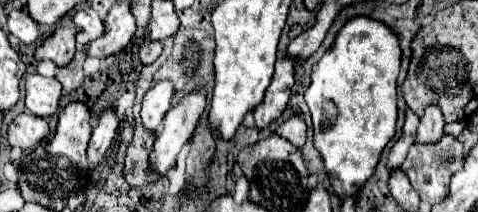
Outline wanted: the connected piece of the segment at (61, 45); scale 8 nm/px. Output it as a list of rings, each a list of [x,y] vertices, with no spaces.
[[[64,20],[52,36],[44,40],[40,48],[36,48],[36,60],[52,60],[58,68],[66,66],[74,58],[74,24],[70,20]]]

